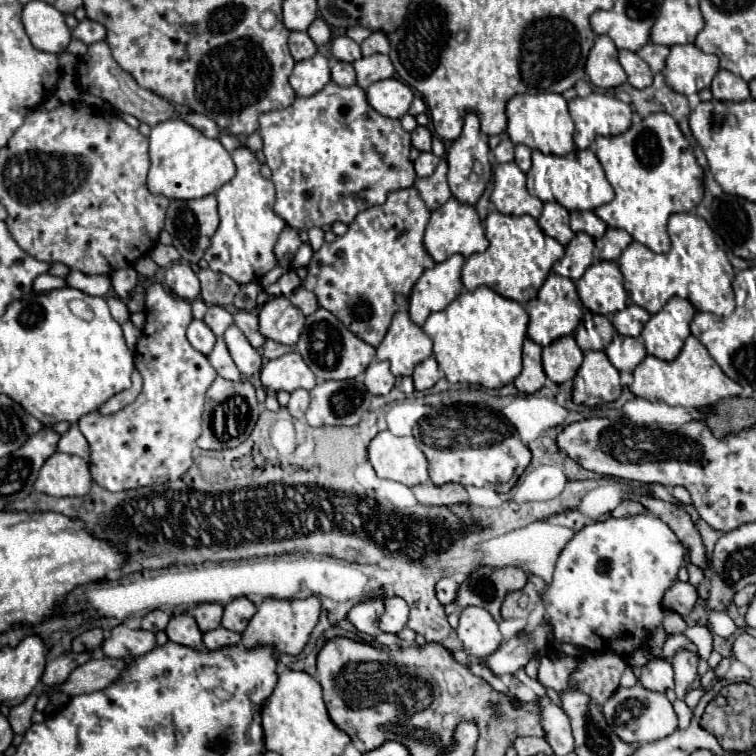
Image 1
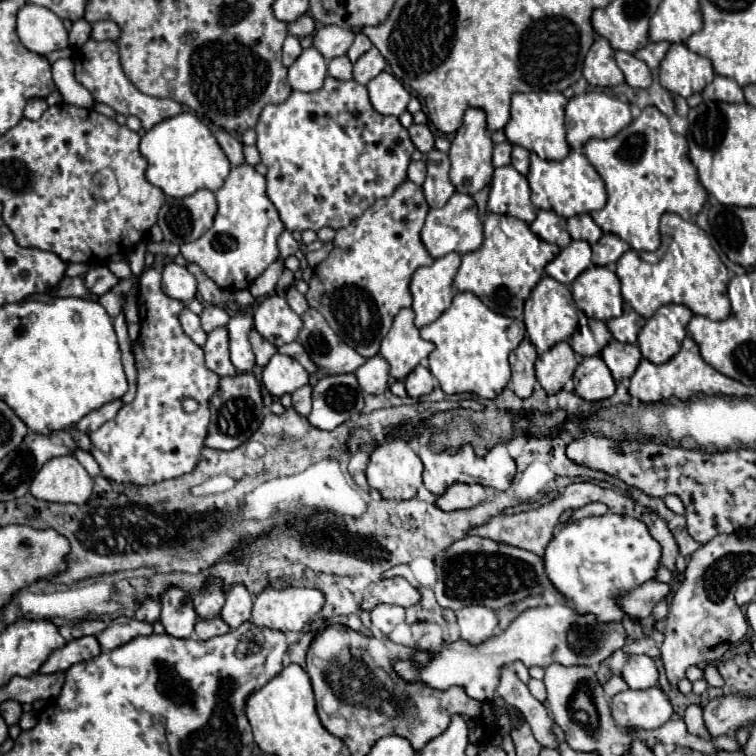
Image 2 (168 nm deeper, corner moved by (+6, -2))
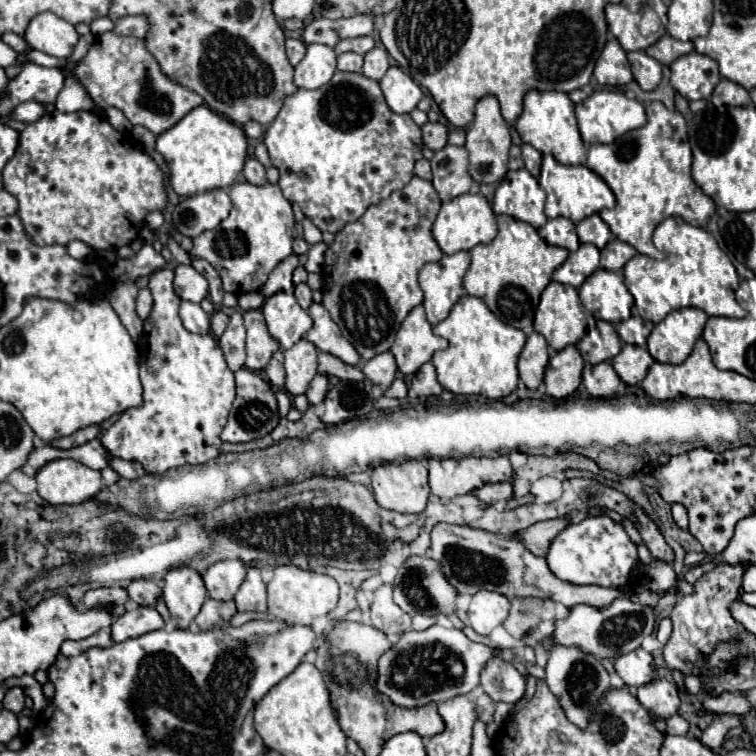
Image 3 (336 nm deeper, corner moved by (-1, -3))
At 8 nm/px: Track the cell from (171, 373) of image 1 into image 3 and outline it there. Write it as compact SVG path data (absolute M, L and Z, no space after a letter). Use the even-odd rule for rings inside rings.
M160 268L150 276L148 288L154 298L154 308L150 316L144 320L144 334L138 340L140 350L140 380L144 386L144 400L138 408L126 410L116 424L112 424L106 432L102 432L102 446L116 458L140 462L146 474L164 474L170 468L178 468L184 464L206 464L214 460L220 452L220 432L226 426L228 412L234 402L234 374L226 368L226 360L214 342L214 338L198 336L188 332L182 326L178 316L180 298L172 288L174 272L170 268Z

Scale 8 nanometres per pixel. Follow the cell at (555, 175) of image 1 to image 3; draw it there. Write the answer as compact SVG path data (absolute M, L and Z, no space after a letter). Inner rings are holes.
M543 155L540 176L538 176L540 186L546 192L546 216L548 218L558 218L566 216L574 222L580 222L586 216L598 214L602 208L614 208L616 200L608 184L590 168L578 164L578 166L564 166L556 162L552 155Z

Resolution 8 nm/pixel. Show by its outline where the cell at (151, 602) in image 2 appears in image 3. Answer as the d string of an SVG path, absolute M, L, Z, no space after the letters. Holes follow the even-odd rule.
M132 580L126 592L138 606L150 606L150 608L154 608L156 600L162 596L162 588L154 580Z

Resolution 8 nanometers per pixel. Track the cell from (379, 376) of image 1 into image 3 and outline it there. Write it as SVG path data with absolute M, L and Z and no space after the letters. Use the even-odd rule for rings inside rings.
M382 352L378 356L374 356L372 360L368 360L362 368L366 380L370 380L376 388L380 388L382 392L386 392L392 382L396 380L396 364L394 364L394 356L390 352Z

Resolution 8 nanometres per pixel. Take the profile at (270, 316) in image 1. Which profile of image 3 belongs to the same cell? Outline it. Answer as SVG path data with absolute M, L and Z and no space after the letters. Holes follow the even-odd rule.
M278 292L266 298L262 314L266 318L268 332L280 344L280 350L292 348L312 328L310 316L300 308L294 294Z

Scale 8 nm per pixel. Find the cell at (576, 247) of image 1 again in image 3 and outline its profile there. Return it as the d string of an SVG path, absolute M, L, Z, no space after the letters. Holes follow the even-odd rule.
M580 244L578 252L572 252L566 262L554 270L552 280L560 284L570 284L574 288L580 288L582 282L596 272L600 266L600 252L594 248L594 244Z

